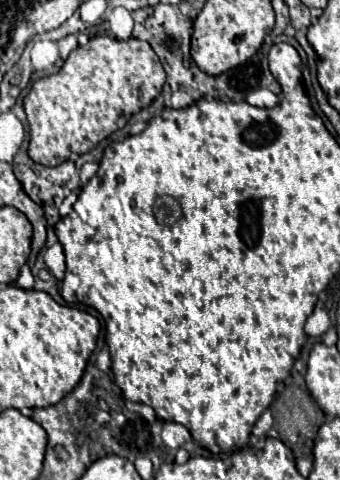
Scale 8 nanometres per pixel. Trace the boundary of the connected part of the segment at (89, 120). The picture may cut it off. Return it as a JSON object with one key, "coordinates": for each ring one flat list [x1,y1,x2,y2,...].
{"coordinates":[[110,36,90,38,86,46,78,46,76,50,70,52,64,66,56,74,36,80,28,96,24,98,24,110,30,124,28,156,38,164,58,166,64,160,68,160,70,154,90,152,92,148,96,148,98,142,108,138,112,132,124,128,132,114,150,106,152,100,160,96,164,82,166,72,148,42,136,38,122,42]]}

